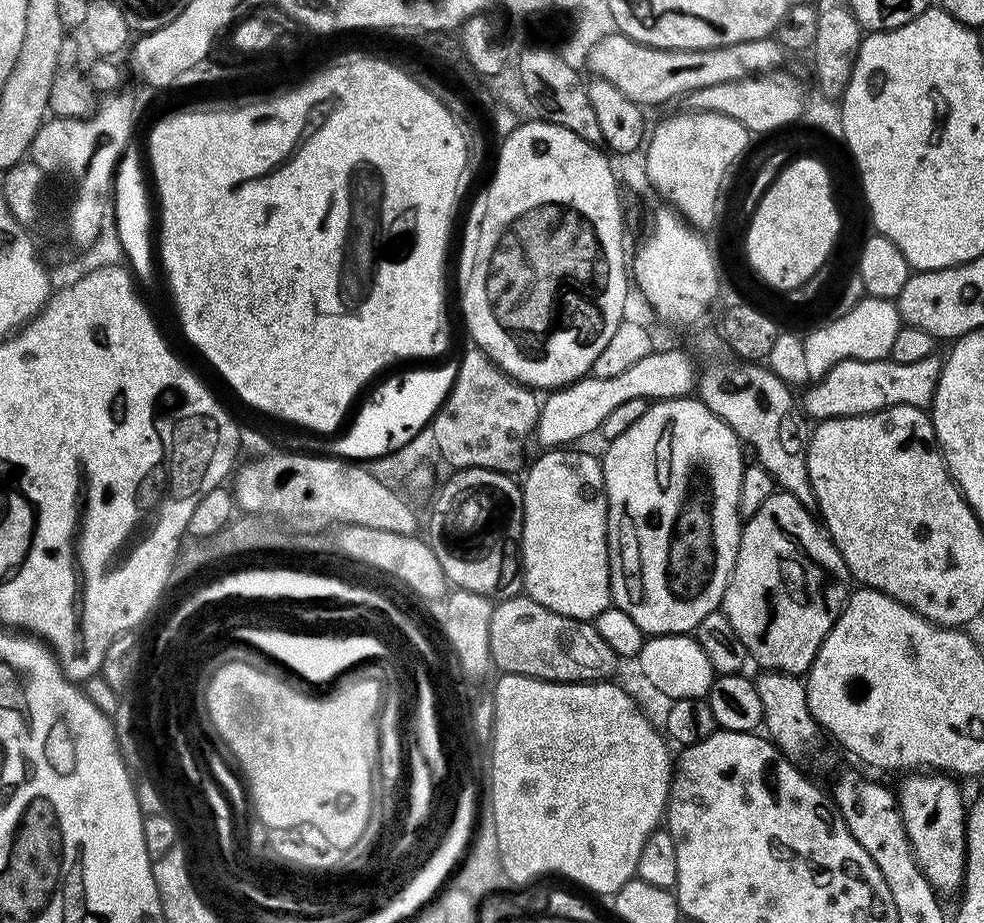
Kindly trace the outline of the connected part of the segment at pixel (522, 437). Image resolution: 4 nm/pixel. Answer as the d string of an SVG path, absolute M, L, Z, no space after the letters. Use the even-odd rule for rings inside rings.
M469 347L469 352L455 365L456 377L448 397L440 404L440 409L432 418L430 433L440 456L449 464L449 469L485 468L495 472L519 473L520 459L524 447L533 439L536 423L540 417L541 397L527 384L520 384L507 376L486 353L479 348Z

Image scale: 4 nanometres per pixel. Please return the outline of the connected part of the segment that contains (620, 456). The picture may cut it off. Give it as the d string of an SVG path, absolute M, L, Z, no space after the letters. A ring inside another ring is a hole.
M677 398L674 400L657 400L649 403L646 414L626 430L626 434L618 434L618 438L607 441L602 463L604 466L604 489L608 499L608 565L612 575L612 604L621 608L630 618L634 618L634 626L638 626L648 636L678 636L691 633L706 618L706 614L717 611L723 605L724 591L728 585L730 574L734 570L734 562L740 545L740 529L742 517L738 506L738 494L742 490L742 474L746 467L745 449L740 439L730 430L718 414L714 414L699 398Z

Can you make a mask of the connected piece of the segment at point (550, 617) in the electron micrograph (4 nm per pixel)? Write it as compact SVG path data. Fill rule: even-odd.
M521 594L499 601L492 609L490 650L493 665L505 675L528 676L556 683L595 683L613 679L618 673L620 658L603 641L589 621L572 619L542 606L532 597Z

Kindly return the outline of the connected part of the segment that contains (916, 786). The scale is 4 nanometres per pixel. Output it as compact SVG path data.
M948 774L905 776L898 789L899 810L920 870L937 893L957 891L964 882L966 859L966 800L964 804L959 783Z

